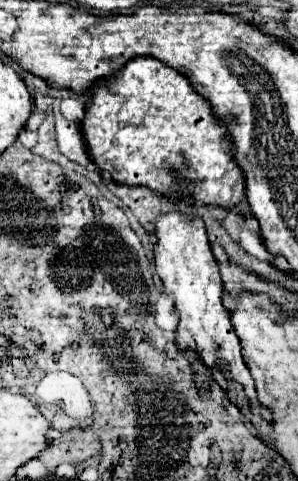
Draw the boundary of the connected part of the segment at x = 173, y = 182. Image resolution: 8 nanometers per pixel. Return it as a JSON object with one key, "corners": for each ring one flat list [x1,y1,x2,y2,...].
{"corners":[[134,57,118,73,92,87,92,97,82,121,82,133,88,143,88,153,92,155,92,161,102,171,108,171,116,183,124,183,130,187,146,185,162,195,182,195,186,191,186,183,208,179,212,181,212,185,208,185,208,191,204,191,206,205,214,203,220,207,232,207,244,197,244,175,240,173,240,167,232,161,232,143,226,127,212,115,208,101,196,95,184,75,154,57]]}

